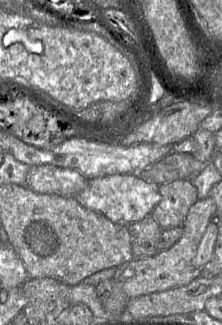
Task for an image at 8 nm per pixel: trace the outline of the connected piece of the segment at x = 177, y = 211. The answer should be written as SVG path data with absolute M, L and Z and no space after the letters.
M190 179L159 185L161 199L151 215L162 230L181 227L191 206L198 200L197 189Z

